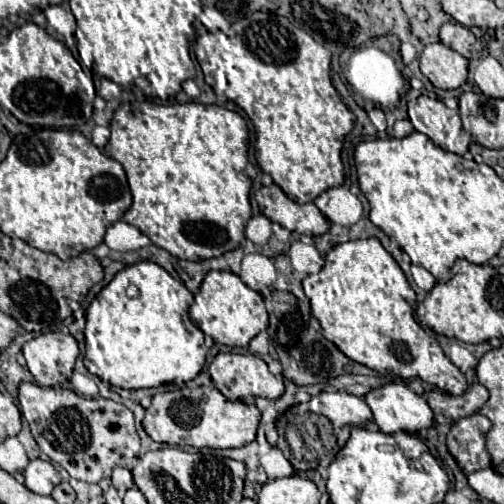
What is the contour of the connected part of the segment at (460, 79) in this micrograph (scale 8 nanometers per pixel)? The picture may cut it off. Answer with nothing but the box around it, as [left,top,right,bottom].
[420,42,468,90]

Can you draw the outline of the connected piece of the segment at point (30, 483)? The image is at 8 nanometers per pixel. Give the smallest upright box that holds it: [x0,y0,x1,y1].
[24,458,62,496]

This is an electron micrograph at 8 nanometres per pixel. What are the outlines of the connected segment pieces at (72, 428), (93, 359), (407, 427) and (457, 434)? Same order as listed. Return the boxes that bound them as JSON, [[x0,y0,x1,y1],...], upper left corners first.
[[18,382,140,482],[83,260,208,390],[364,382,434,434],[446,416,490,472]]

